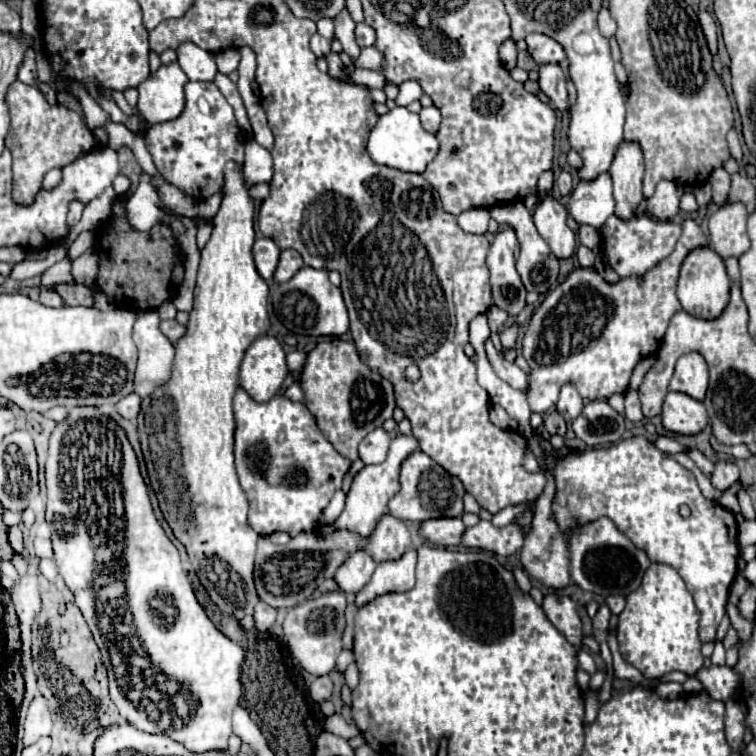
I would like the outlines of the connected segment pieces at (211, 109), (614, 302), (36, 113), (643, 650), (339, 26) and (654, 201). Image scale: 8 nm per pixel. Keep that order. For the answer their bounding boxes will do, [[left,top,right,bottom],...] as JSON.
[[146,81,244,201],[522,219,708,413],[6,79,100,207],[618,563,702,677],[334,9,360,61],[646,181,682,221]]

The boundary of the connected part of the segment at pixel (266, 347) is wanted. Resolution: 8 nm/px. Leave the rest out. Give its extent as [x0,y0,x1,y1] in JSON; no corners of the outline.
[240,335,288,403]

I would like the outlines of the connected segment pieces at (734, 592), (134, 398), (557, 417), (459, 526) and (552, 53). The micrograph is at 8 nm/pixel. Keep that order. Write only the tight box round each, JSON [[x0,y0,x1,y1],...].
[[730,575,748,605],[116,393,140,419],[544,411,566,435],[420,519,464,547],[526,33,566,63]]

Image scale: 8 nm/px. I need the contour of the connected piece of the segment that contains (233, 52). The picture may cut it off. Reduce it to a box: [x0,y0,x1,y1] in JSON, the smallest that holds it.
[216,49,240,75]

